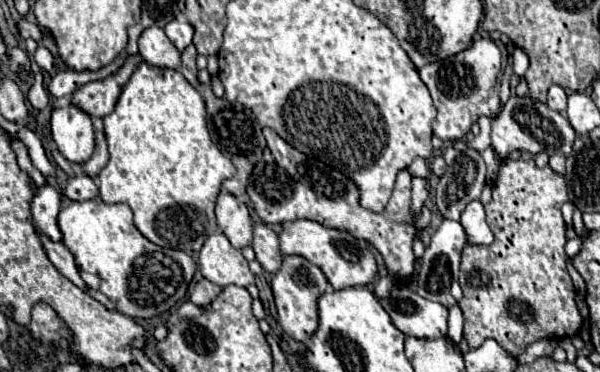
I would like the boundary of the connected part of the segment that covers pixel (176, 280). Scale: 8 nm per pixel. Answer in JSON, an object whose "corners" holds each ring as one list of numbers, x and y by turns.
{"corners":[[96,199,72,201,60,211,58,227,86,285,104,293,120,313,134,319,150,319,184,299,196,271,194,259,184,251,150,243,134,227,128,205,108,205]]}

